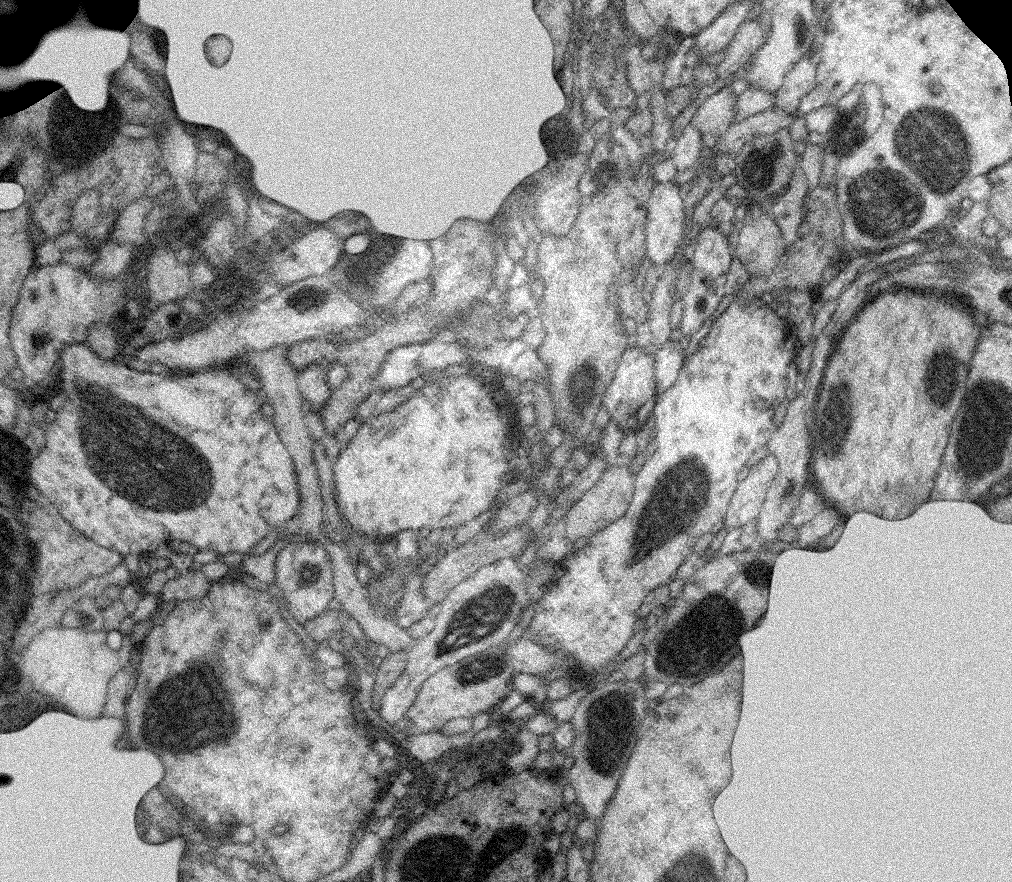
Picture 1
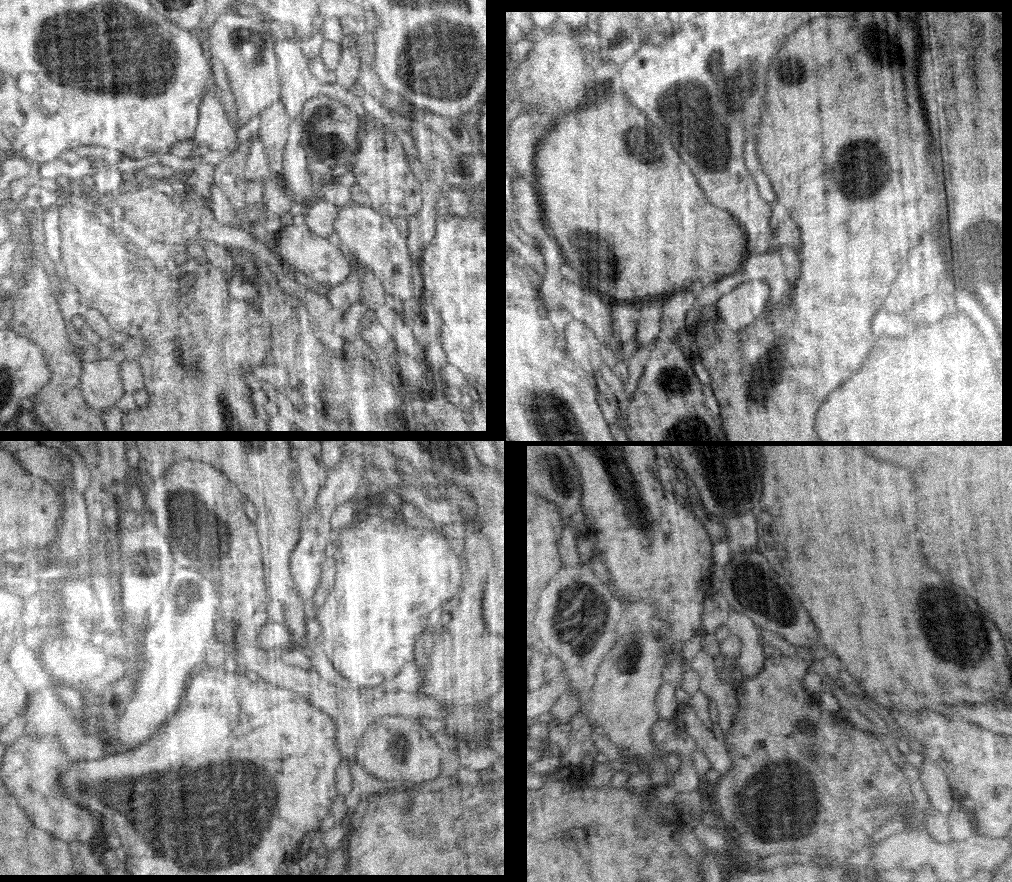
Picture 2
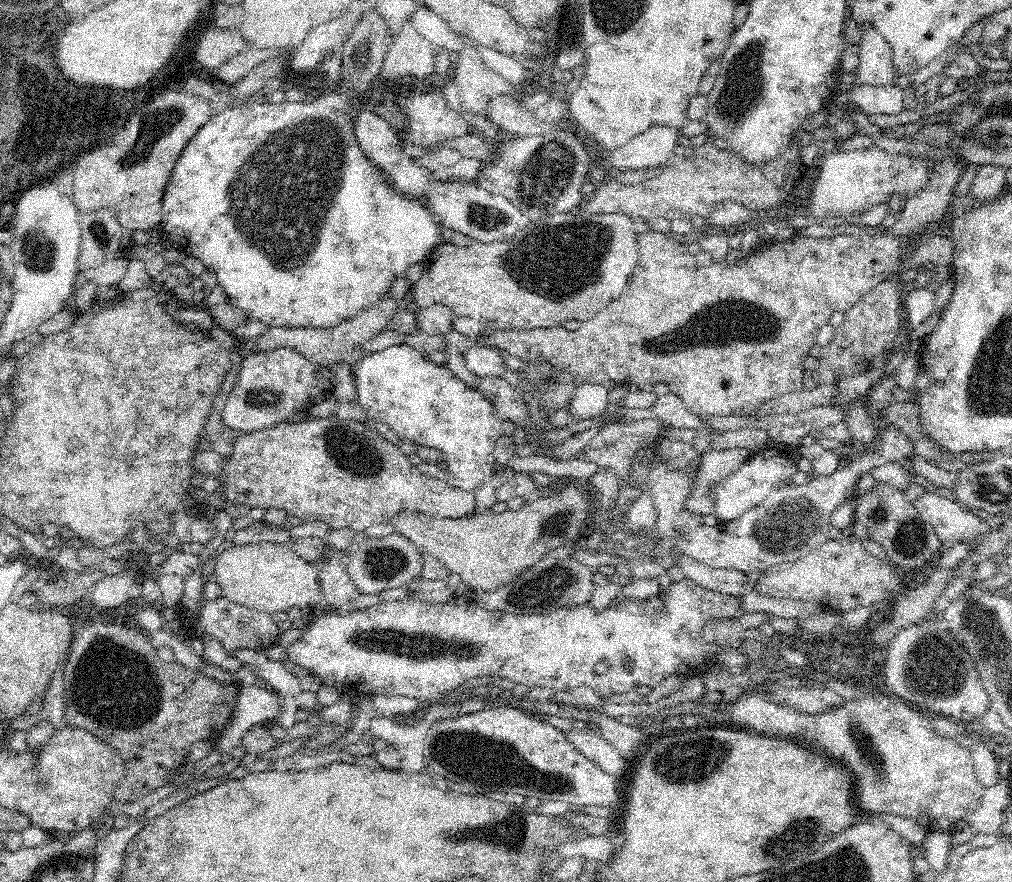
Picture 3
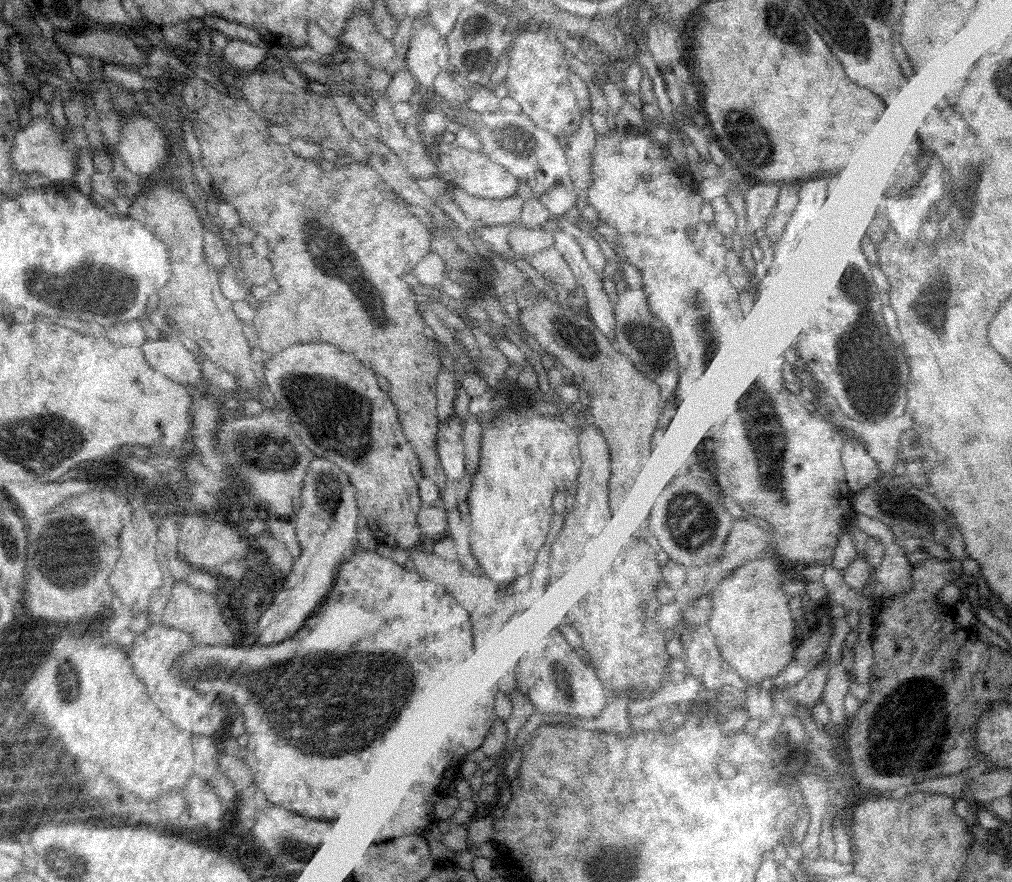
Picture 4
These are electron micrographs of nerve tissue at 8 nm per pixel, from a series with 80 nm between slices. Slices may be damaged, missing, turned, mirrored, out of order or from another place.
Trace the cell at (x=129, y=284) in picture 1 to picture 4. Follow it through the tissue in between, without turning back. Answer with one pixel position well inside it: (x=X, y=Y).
(x=153, y=653)

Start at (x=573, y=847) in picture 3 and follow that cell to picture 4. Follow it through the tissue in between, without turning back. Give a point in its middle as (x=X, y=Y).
(x=906, y=214)

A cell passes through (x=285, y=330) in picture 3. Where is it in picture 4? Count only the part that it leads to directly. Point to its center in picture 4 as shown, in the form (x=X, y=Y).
(x=488, y=609)

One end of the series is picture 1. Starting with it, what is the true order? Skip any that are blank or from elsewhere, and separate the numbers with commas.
1, 2, 4, 3

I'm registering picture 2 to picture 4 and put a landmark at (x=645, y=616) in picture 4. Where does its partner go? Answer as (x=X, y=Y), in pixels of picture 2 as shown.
(x=496, y=692)

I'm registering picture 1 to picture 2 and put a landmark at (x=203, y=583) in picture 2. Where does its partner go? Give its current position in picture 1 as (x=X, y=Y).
(x=317, y=302)

